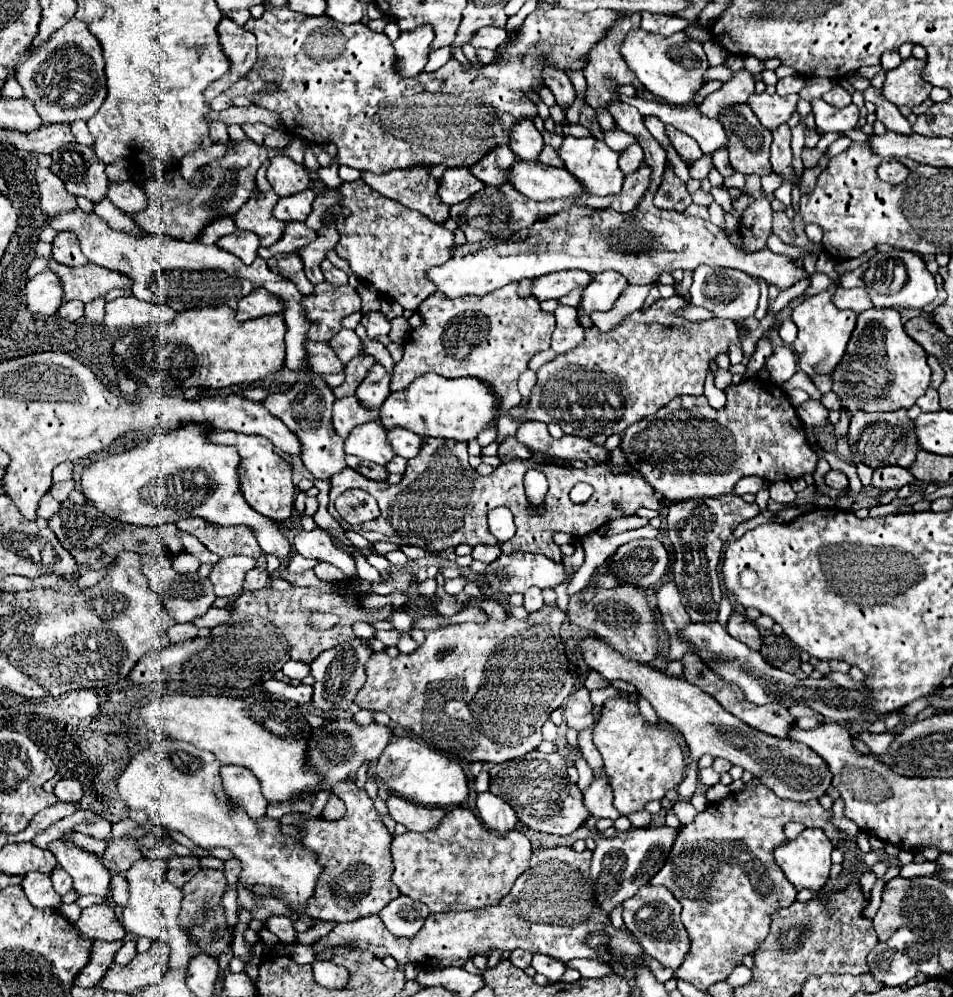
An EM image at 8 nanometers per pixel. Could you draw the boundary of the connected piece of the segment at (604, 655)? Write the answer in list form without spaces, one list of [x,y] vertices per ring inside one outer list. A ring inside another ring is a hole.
[[[600,637],[580,639],[578,649],[584,663],[596,673],[600,673],[604,679],[608,681],[622,679],[636,685],[638,693],[652,703],[654,711],[684,735],[692,751],[692,763],[685,778],[677,787],[677,792],[682,798],[690,799],[695,794],[699,782],[698,759],[704,753],[710,753],[712,757],[724,757],[732,765],[740,765],[782,799],[806,803],[810,799],[820,799],[826,793],[832,781],[832,773],[828,771],[828,765],[824,763],[824,759],[818,757],[810,747],[790,741],[790,739],[780,741],[776,737],[770,737],[762,731],[748,727],[746,723],[736,719],[732,713],[728,713],[716,699],[712,699],[712,695],[702,693],[700,687],[688,683],[684,677],[672,677],[646,663],[624,659],[620,651],[610,647]]]

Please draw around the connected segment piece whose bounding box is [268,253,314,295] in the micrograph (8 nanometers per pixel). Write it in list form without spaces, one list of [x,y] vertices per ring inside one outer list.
[[[292,253],[292,255],[276,255],[276,257],[268,259],[268,267],[272,271],[276,271],[278,275],[286,277],[288,281],[292,281],[302,295],[312,295],[314,285],[306,279],[304,265],[302,265],[302,259],[300,259],[298,253]]]

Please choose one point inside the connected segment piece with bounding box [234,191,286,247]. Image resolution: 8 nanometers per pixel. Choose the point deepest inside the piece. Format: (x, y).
(256, 215)

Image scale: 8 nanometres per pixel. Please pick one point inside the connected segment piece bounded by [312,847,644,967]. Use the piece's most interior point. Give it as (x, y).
(551, 909)

